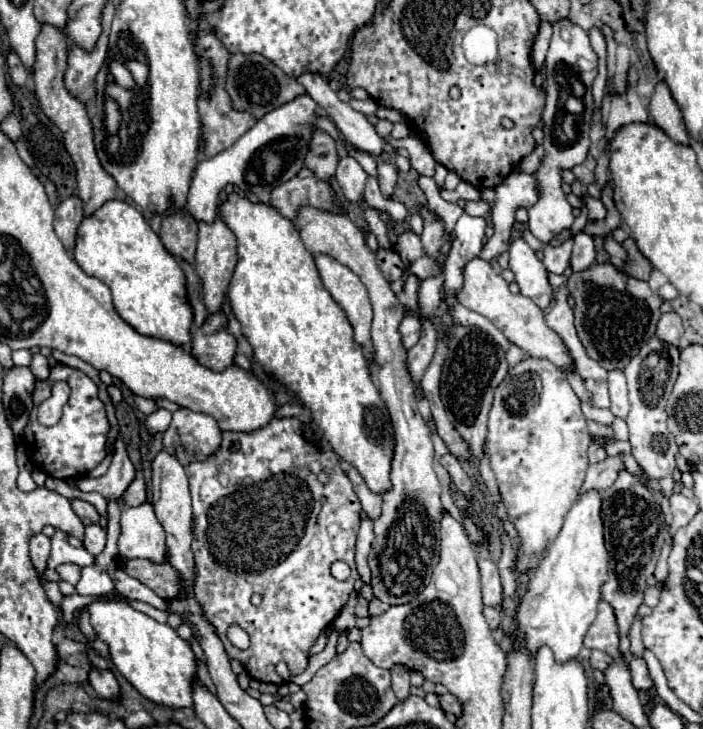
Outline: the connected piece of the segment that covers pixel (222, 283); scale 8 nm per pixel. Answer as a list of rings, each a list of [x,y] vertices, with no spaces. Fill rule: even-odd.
[[[217,216],[211,224],[199,222],[199,244],[195,254],[195,268],[203,280],[203,300],[209,312],[217,312],[223,306],[223,298],[231,280],[231,274],[237,264],[237,240],[235,234],[227,228],[227,224]]]

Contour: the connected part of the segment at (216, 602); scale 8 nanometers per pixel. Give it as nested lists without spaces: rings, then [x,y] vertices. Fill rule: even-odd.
[[[273,418],[267,426],[253,430],[253,432],[223,432],[223,440],[219,444],[219,448],[205,460],[201,462],[193,462],[185,468],[187,478],[189,478],[189,490],[191,490],[191,500],[193,500],[193,554],[195,554],[195,564],[197,564],[197,582],[195,582],[195,596],[199,598],[199,602],[205,608],[205,616],[207,620],[211,620],[211,624],[215,624],[219,638],[225,644],[225,650],[231,658],[237,658],[245,670],[249,672],[249,676],[253,676],[259,682],[271,682],[271,684],[283,684],[281,676],[275,672],[275,664],[277,662],[287,662],[289,670],[293,676],[301,674],[307,668],[307,660],[309,660],[309,648],[313,646],[313,642],[319,638],[319,634],[323,632],[325,626],[329,626],[337,614],[341,612],[343,604],[347,602],[349,592],[353,590],[355,580],[359,578],[359,572],[355,568],[355,540],[357,540],[357,532],[359,532],[359,512],[361,512],[361,504],[353,492],[353,486],[349,482],[349,478],[345,476],[345,472],[339,466],[339,458],[329,450],[329,448],[315,448],[311,442],[307,442],[303,438],[301,432],[301,422],[297,418],[283,418],[277,420]],[[233,442],[241,444],[239,452],[231,452],[229,446]],[[319,472],[327,472],[329,474],[329,482],[321,484],[317,480]],[[335,560],[345,560],[351,568],[351,576],[347,580],[337,580],[331,576],[329,568]],[[231,624],[239,624],[251,638],[251,646],[247,650],[239,650],[235,648],[229,638],[227,638],[227,628]]]

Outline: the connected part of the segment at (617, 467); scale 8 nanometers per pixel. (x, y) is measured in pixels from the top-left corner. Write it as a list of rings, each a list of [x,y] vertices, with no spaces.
[[[607,456],[597,464],[589,464],[581,492],[587,492],[587,488],[599,488],[599,490],[609,488],[617,480],[621,470],[625,470],[621,456]]]

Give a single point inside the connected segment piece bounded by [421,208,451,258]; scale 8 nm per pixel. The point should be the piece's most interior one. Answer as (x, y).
(433, 236)

